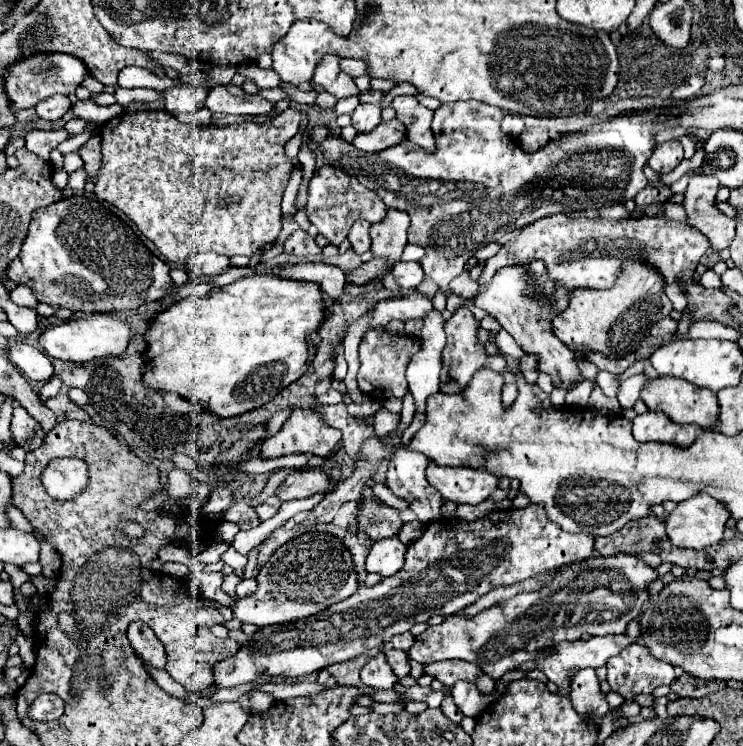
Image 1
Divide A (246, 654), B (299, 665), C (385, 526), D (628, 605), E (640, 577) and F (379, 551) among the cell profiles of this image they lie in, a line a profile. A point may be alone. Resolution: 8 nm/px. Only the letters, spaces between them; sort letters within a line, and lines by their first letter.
A B
C
D E
F

